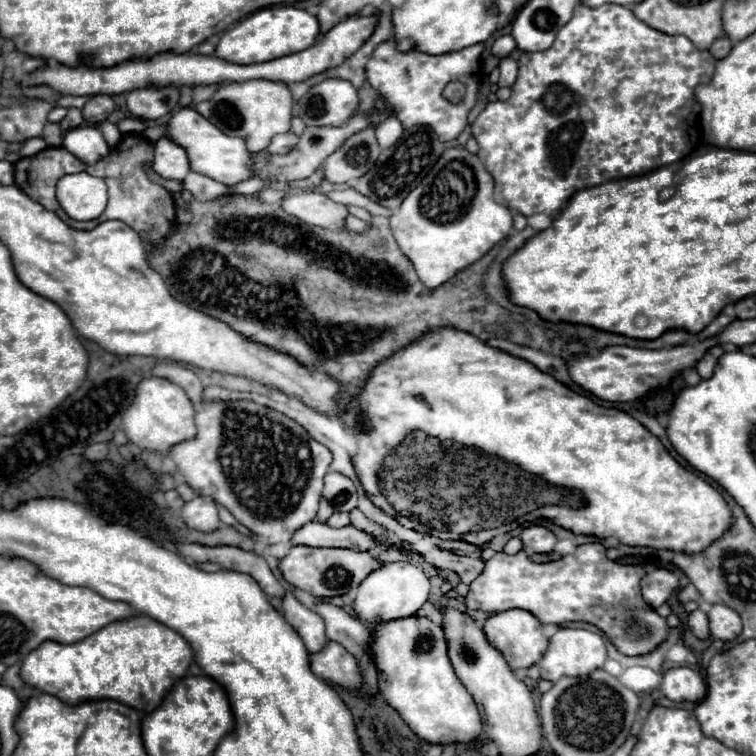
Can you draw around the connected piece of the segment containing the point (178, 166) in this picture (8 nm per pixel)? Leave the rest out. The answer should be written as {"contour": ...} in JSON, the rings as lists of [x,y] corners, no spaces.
{"contour":[[[163,136],[155,142],[155,158],[153,158],[153,170],[171,180],[183,180],[189,172],[189,158],[183,146],[173,142],[171,138]]]}

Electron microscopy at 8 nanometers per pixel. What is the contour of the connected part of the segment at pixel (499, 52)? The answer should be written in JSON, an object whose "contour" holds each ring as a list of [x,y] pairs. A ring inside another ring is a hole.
{"contour":[[[503,34],[499,36],[495,42],[493,42],[493,54],[503,58],[503,56],[509,56],[509,52],[515,48],[517,44],[513,42],[513,36],[511,34]]]}

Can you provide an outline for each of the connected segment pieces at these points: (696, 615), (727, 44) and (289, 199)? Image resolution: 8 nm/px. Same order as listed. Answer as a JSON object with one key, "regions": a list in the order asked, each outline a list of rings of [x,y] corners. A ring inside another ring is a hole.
{"regions":[[[[693,610],[693,612],[689,614],[689,618],[687,618],[687,626],[691,628],[691,632],[693,632],[697,638],[701,638],[701,640],[709,638],[709,620],[707,620],[707,614],[705,614],[705,612]]],[[[717,38],[717,42],[713,42],[713,46],[709,48],[709,52],[711,52],[717,60],[721,60],[721,58],[725,58],[725,56],[731,52],[731,48],[733,48],[733,42],[731,42],[729,38]]],[[[301,192],[301,194],[287,194],[281,202],[281,208],[287,214],[297,216],[299,220],[323,228],[339,230],[345,226],[345,216],[349,214],[343,204],[329,200],[321,192]]]]}

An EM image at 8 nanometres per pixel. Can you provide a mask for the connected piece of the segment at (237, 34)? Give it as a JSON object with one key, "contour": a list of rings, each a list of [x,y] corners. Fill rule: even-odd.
{"contour":[[[271,6],[249,14],[233,28],[229,28],[219,40],[215,56],[237,64],[269,62],[273,58],[295,54],[313,46],[317,36],[319,36],[319,22],[307,10],[295,8],[295,6]]]}

